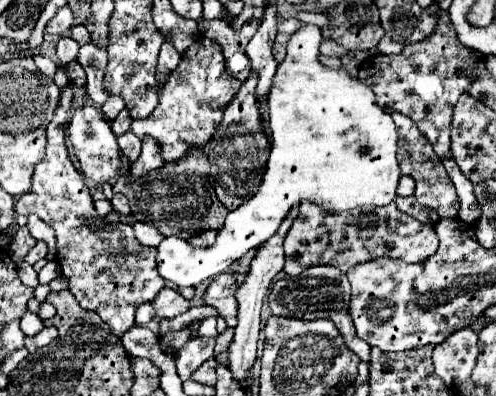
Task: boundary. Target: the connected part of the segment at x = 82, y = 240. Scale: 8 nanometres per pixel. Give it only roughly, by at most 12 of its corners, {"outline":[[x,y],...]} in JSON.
{"outline":[[73,90],[17,214],[57,236],[81,308],[121,336],[165,286],[155,248],[105,222],[65,148]]}

